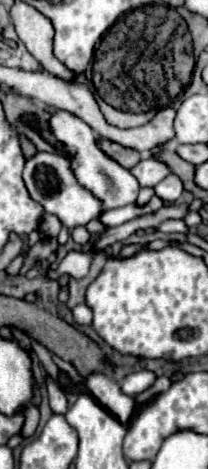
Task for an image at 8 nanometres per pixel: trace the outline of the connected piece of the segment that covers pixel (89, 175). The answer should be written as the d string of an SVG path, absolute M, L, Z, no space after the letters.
M54 110L52 112L52 120L50 120L50 128L54 132L54 138L58 142L64 144L64 148L70 152L72 158L72 170L78 178L78 182L88 188L96 198L100 198L104 202L104 208L120 208L126 204L132 204L138 196L138 182L136 178L122 168L120 164L116 164L112 158L108 158L98 146L96 146L96 134L90 126L86 126L80 118L64 112L64 110Z

